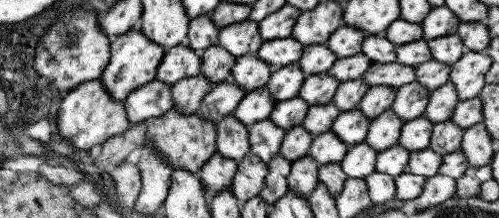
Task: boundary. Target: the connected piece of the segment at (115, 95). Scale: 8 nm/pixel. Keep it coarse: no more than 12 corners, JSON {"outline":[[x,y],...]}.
{"outline":[[139,27],[109,42],[99,77],[112,101],[155,79],[165,50]]}

